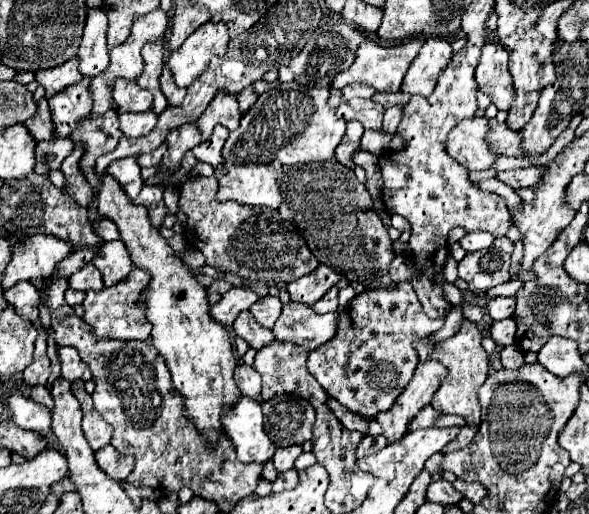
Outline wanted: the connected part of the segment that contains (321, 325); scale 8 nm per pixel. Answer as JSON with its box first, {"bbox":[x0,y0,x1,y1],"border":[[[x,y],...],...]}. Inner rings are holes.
{"bbox":[272,285,356,352],"border":[[[349,285],[339,291],[339,308],[332,314],[316,314],[310,306],[290,302],[284,306],[276,326],[272,328],[278,340],[288,340],[302,346],[306,352],[320,348],[330,342],[338,328],[338,315],[349,301],[356,296],[355,290]]]}

